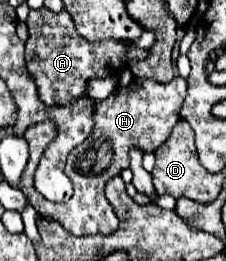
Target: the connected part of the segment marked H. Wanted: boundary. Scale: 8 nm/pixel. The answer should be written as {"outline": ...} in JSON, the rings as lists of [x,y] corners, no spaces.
{"outline":[[[133,77],[127,89],[113,89],[113,93],[102,101],[96,101],[94,107],[94,128],[91,137],[87,137],[71,155],[67,175],[75,185],[75,193],[67,203],[51,203],[33,187],[33,173],[43,155],[43,149],[53,141],[55,129],[49,121],[31,125],[25,131],[25,139],[29,143],[29,163],[23,173],[21,189],[29,195],[31,205],[41,217],[51,217],[59,221],[73,235],[97,235],[97,233],[113,233],[119,225],[119,219],[111,205],[105,199],[105,183],[119,175],[125,167],[129,167],[129,151],[131,147],[143,149],[143,153],[153,153],[167,137],[171,129],[179,121],[179,109],[183,105],[187,93],[187,81],[183,77],[175,77],[169,83],[159,83],[153,79],[137,79]]]}

